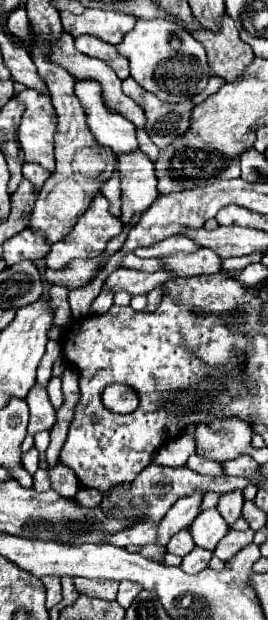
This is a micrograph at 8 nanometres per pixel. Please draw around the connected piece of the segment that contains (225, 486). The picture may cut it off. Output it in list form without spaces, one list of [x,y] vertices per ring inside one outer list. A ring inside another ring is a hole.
[[[150,463],[130,485],[128,491],[122,491],[122,493],[108,493],[104,495],[102,499],[102,509],[112,509],[114,505],[118,505],[118,509],[122,509],[122,513],[146,513],[146,517],[142,517],[142,521],[152,521],[152,523],[158,523],[166,511],[182,497],[188,497],[190,493],[194,493],[194,489],[202,489],[202,493],[208,493],[208,491],[214,491],[214,493],[230,493],[230,491],[242,491],[244,487],[248,485],[248,479],[244,477],[204,477],[204,475],[198,475],[194,471],[190,471],[188,467],[162,467],[162,465],[156,465],[156,463]]]

